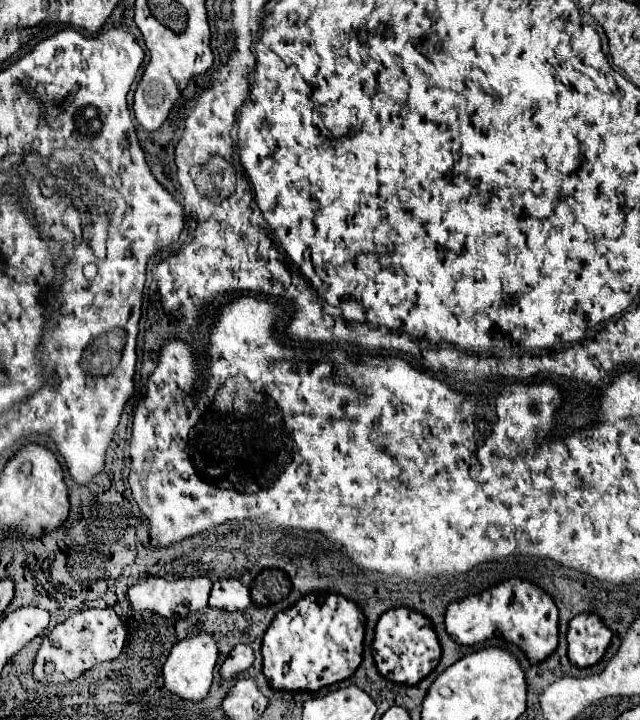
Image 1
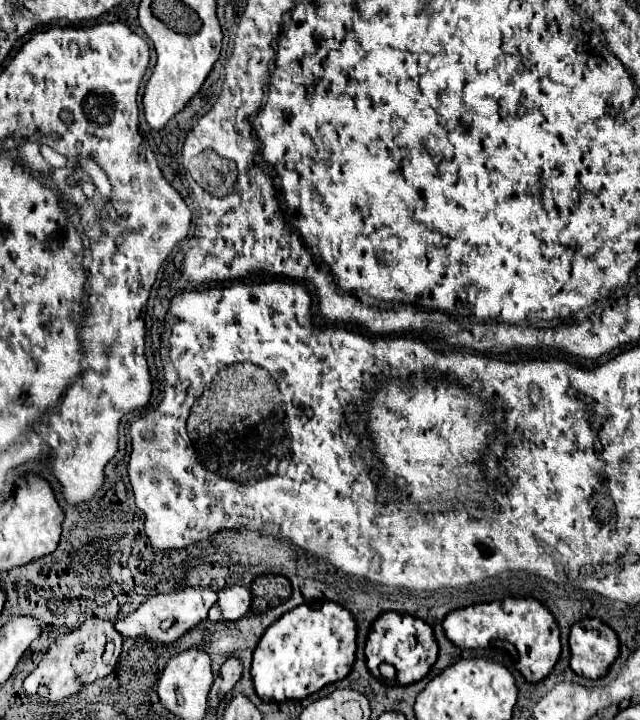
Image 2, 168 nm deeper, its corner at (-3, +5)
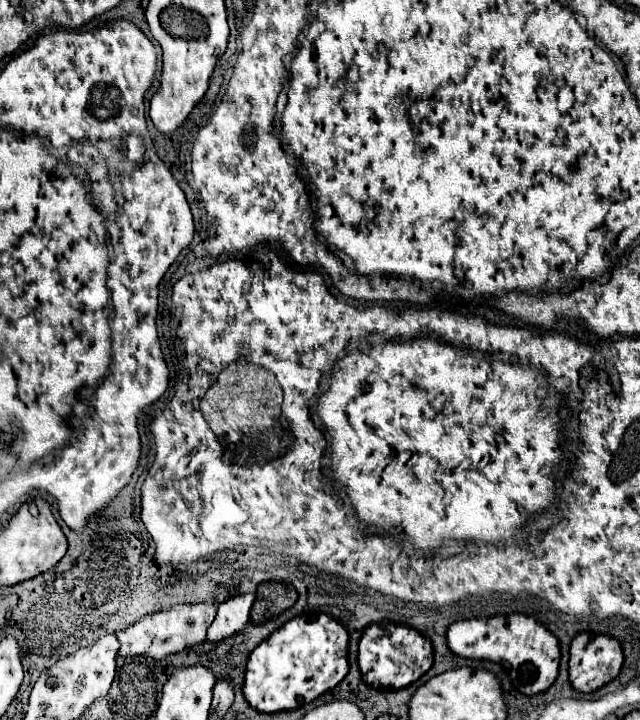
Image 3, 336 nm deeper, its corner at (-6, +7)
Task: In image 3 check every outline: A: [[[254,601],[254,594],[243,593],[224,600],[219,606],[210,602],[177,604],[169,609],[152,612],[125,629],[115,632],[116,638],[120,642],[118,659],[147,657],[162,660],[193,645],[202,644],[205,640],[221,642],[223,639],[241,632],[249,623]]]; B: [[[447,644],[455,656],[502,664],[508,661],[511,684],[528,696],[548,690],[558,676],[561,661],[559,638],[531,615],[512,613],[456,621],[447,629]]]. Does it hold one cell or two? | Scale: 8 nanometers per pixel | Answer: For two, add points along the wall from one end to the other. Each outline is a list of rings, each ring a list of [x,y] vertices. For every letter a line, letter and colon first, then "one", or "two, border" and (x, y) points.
A: two, border (218, 606), (215, 616), (207, 629), (207, 639)
B: one

